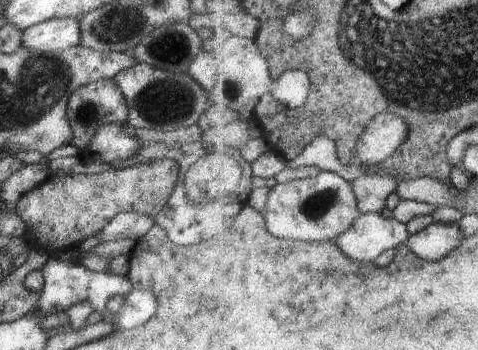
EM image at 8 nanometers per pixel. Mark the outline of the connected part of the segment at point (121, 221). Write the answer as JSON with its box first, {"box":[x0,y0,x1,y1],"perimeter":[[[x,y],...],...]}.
{"box":[92,212,153,242],"perimeter":[[[120,212],[111,217],[92,237],[98,242],[109,242],[120,238],[136,241],[153,224],[153,218],[138,212]]]}

